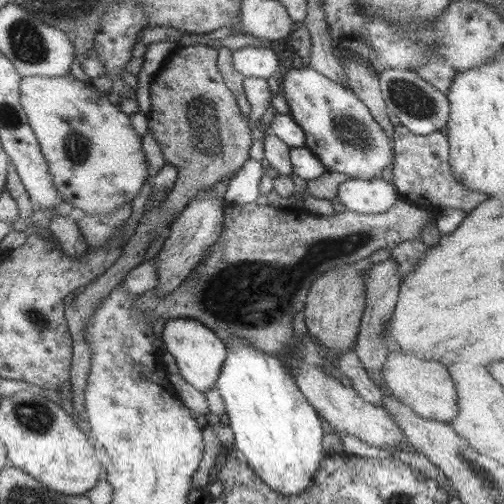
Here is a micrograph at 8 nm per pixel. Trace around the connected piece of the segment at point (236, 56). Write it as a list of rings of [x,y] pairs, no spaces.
[[[246,46],[232,52],[234,68],[246,78],[269,79],[280,72],[280,60],[270,48]]]

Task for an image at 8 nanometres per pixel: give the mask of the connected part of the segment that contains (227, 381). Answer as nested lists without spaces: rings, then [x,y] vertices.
[[[233,338],[229,341],[227,346],[227,357],[221,368],[220,376],[218,377],[215,386],[219,389],[220,396],[224,400],[226,407],[225,421],[234,433],[234,448],[241,452],[245,456],[245,460],[249,464],[249,467],[260,477],[264,484],[268,485],[272,491],[280,493],[280,495],[286,497],[292,497],[292,495],[300,495],[304,493],[304,489],[308,489],[308,486],[312,485],[315,474],[318,472],[321,460],[327,453],[323,450],[324,440],[324,428],[320,421],[321,416],[317,413],[317,410],[306,400],[306,397],[300,392],[296,381],[293,376],[284,368],[284,362],[280,359],[279,355],[264,353],[257,350],[249,344],[245,338]]]

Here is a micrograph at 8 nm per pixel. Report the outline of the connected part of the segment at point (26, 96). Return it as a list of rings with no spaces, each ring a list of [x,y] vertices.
[[[64,74],[64,76],[26,76],[23,79],[23,84],[20,84],[22,89],[22,103],[26,116],[30,118],[30,125],[35,131],[35,136],[39,140],[40,148],[46,157],[48,172],[50,173],[52,184],[64,202],[72,204],[74,210],[72,211],[76,216],[107,216],[109,212],[113,212],[115,208],[121,206],[125,202],[133,202],[134,198],[138,196],[140,188],[144,183],[148,182],[150,176],[148,175],[148,160],[146,154],[142,152],[142,140],[136,134],[136,129],[132,126],[131,117],[124,114],[115,104],[108,100],[107,93],[98,90],[93,86],[92,82],[82,82],[77,80],[74,76]]]

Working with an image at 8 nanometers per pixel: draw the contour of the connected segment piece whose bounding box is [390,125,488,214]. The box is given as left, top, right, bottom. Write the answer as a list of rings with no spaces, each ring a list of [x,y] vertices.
[[[398,125],[395,126],[392,140],[394,153],[390,180],[396,192],[408,203],[420,208],[457,208],[468,214],[488,198],[483,192],[468,190],[454,178],[449,163],[450,143],[443,131],[436,130],[427,136],[418,136],[405,126]]]

